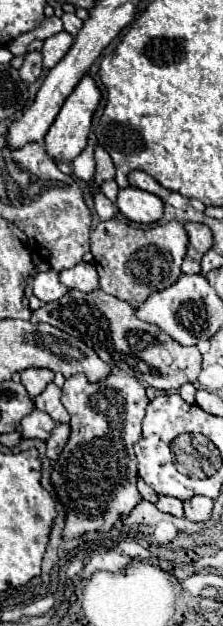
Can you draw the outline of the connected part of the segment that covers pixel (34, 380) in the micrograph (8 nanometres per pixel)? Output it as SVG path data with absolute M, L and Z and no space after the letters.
M28 368L24 372L20 372L22 376L22 384L26 388L26 392L34 398L38 396L46 384L50 384L54 380L54 372L52 370L38 370L38 368Z

